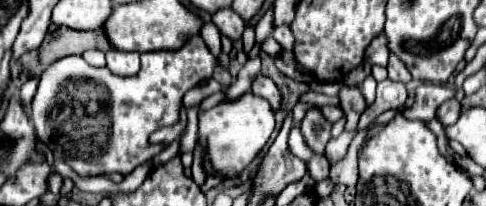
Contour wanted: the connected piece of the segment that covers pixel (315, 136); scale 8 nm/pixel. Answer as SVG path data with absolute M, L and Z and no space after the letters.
M316 109L306 111L306 115L302 119L302 135L314 153L318 153L318 155L324 153L324 147L330 139L330 127L332 127L332 123L326 121L320 115L320 111L316 111Z

